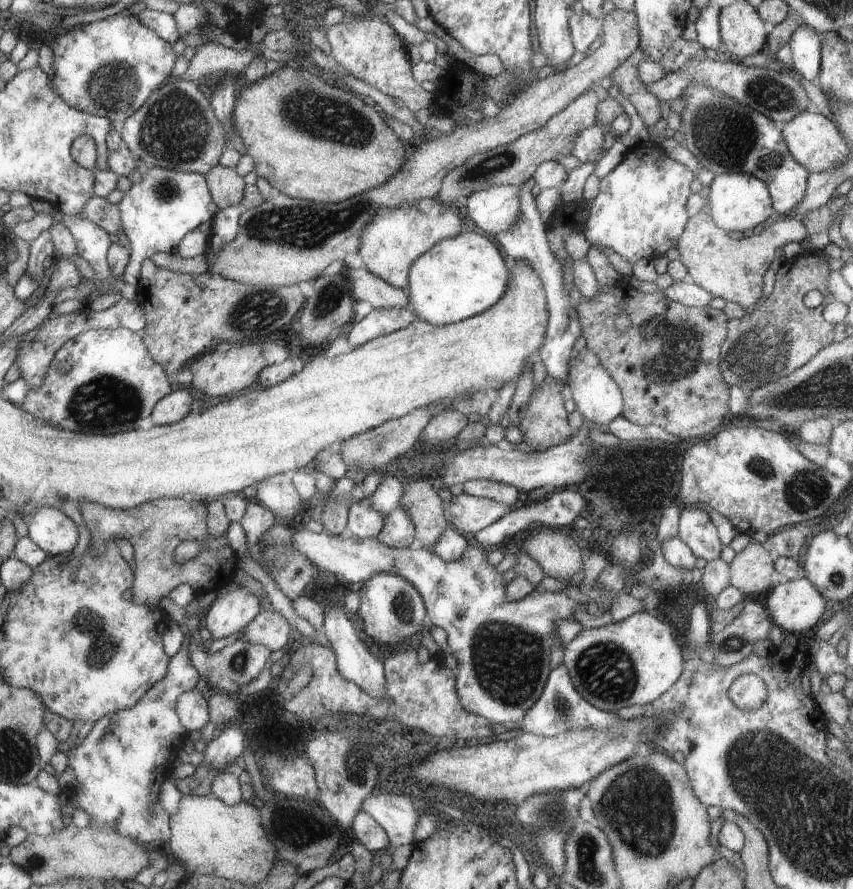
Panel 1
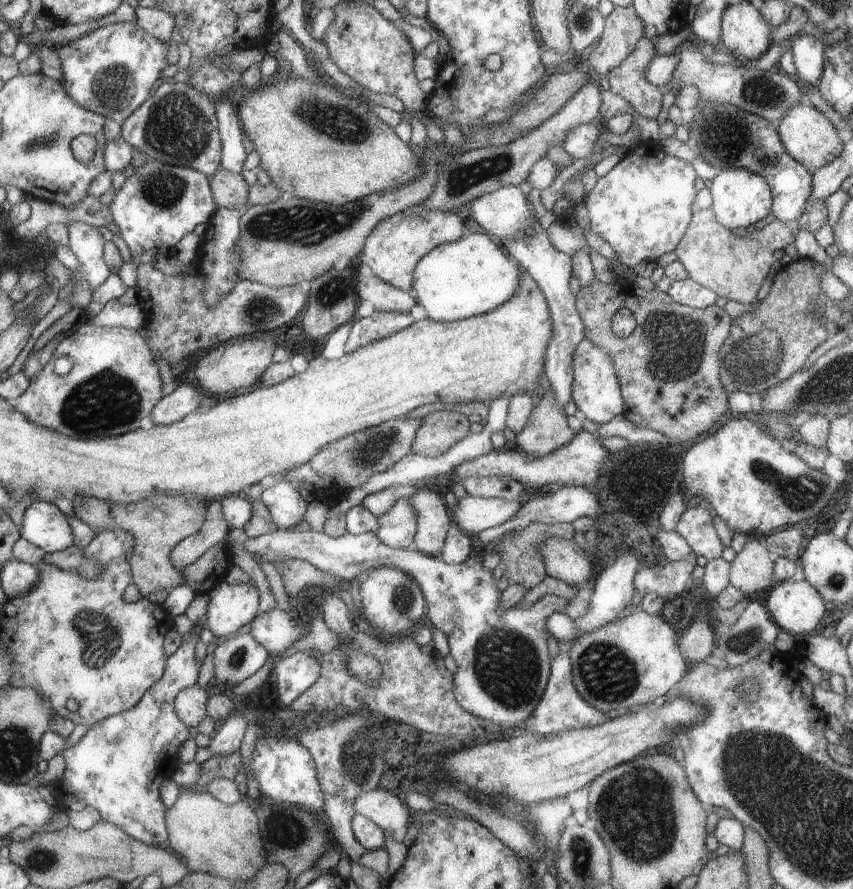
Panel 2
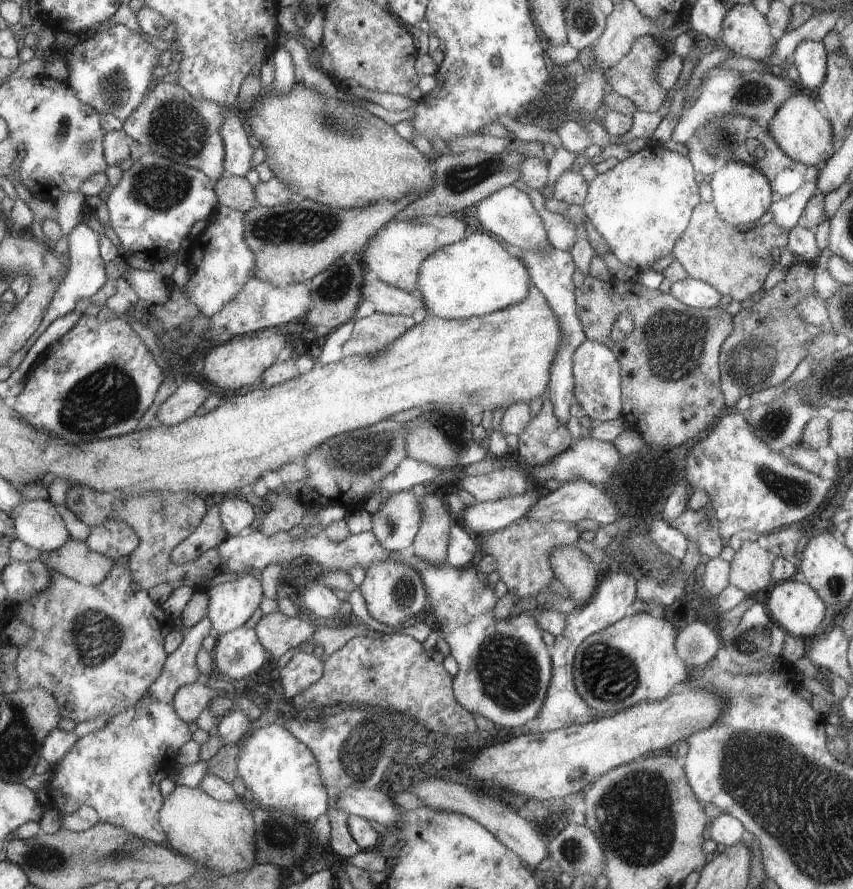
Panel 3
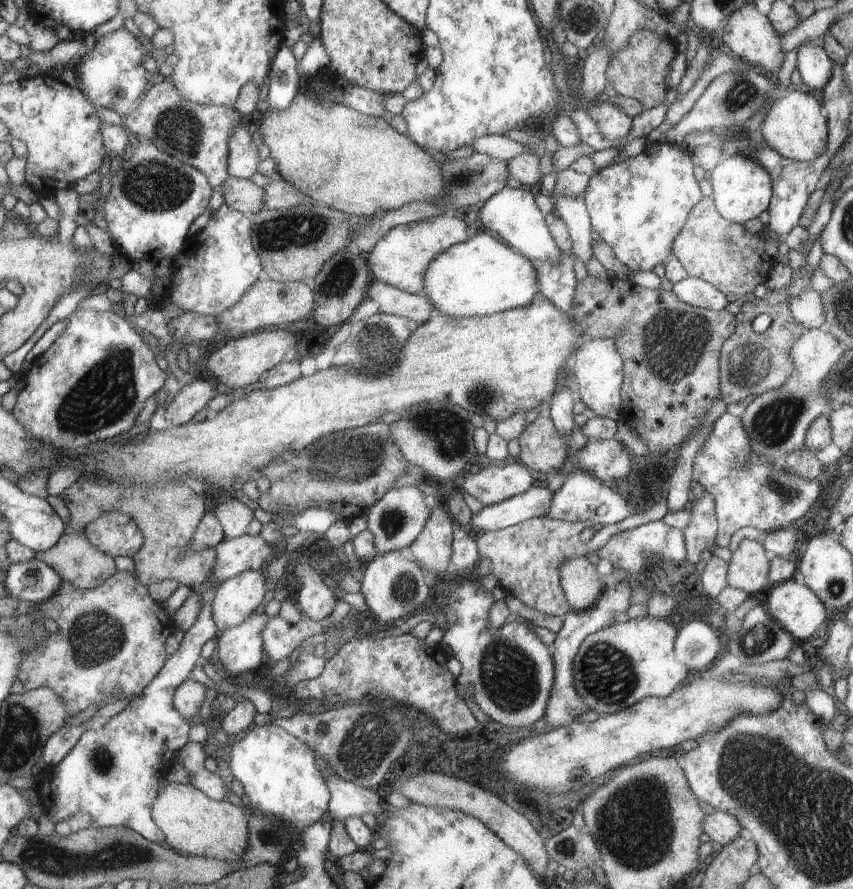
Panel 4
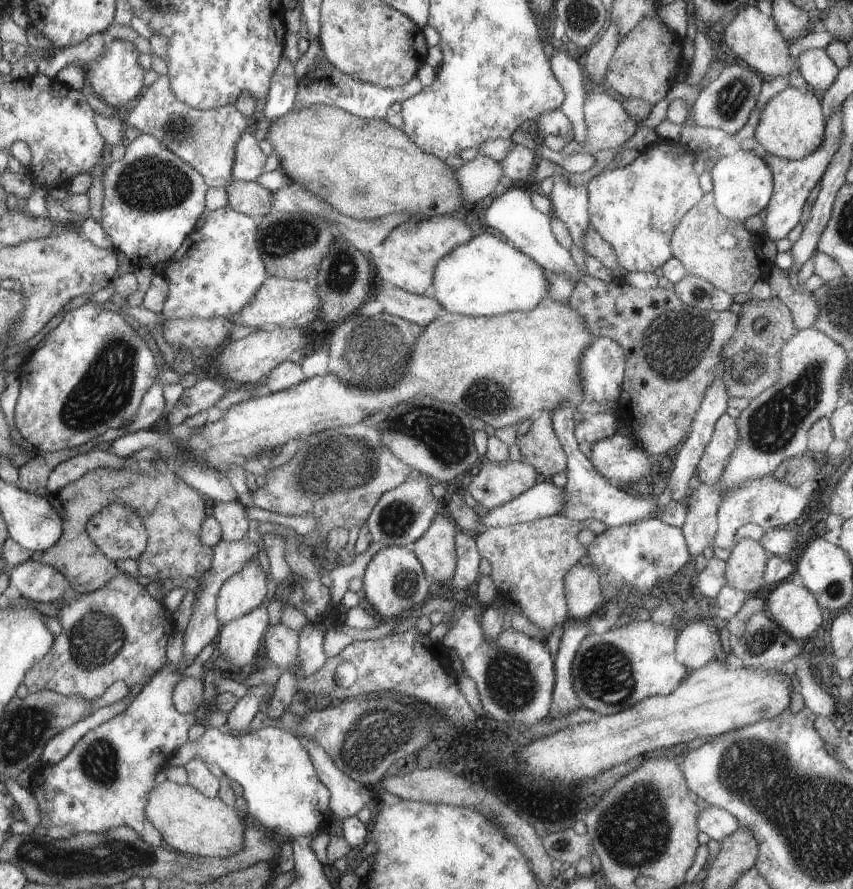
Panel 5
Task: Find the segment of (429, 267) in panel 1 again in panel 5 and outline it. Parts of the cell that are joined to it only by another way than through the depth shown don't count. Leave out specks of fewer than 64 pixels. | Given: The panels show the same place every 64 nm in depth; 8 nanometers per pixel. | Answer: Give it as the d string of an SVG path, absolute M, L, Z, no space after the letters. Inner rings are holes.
M482 229L482 232L478 236L475 236L472 240L469 240L468 243L463 244L460 247L453 248L450 254L446 255L436 266L436 274L433 280L433 286L431 294L434 299L436 299L444 308L444 310L449 313L456 313L458 315L468 315L471 317L491 317L496 315L501 315L504 313L514 312L514 311L524 311L528 312L529 310L535 309L537 304L542 302L544 298L547 298L549 294L549 280L546 276L545 270L535 261L534 259L526 256L526 253L523 253L518 248L512 248L508 242L504 242L504 238L500 240L498 236L490 234L489 229Z

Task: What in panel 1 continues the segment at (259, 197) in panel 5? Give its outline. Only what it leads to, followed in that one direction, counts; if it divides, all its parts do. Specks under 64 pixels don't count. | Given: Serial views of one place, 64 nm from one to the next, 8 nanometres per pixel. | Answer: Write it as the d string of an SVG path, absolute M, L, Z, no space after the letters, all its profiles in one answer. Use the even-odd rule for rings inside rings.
M220 162L206 174L213 199L220 208L238 205L245 193L246 184L243 177L234 169L222 166Z

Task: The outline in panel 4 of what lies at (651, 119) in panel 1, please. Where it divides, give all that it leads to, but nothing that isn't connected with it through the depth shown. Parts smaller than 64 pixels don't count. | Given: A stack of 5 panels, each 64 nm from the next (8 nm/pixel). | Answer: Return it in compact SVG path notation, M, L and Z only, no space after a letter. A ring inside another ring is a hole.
M643 30L634 33L627 47L618 51L609 62L606 76L610 84L610 92L636 99L644 110L662 104L667 93L665 78L667 77L672 59L678 54L672 40Z

